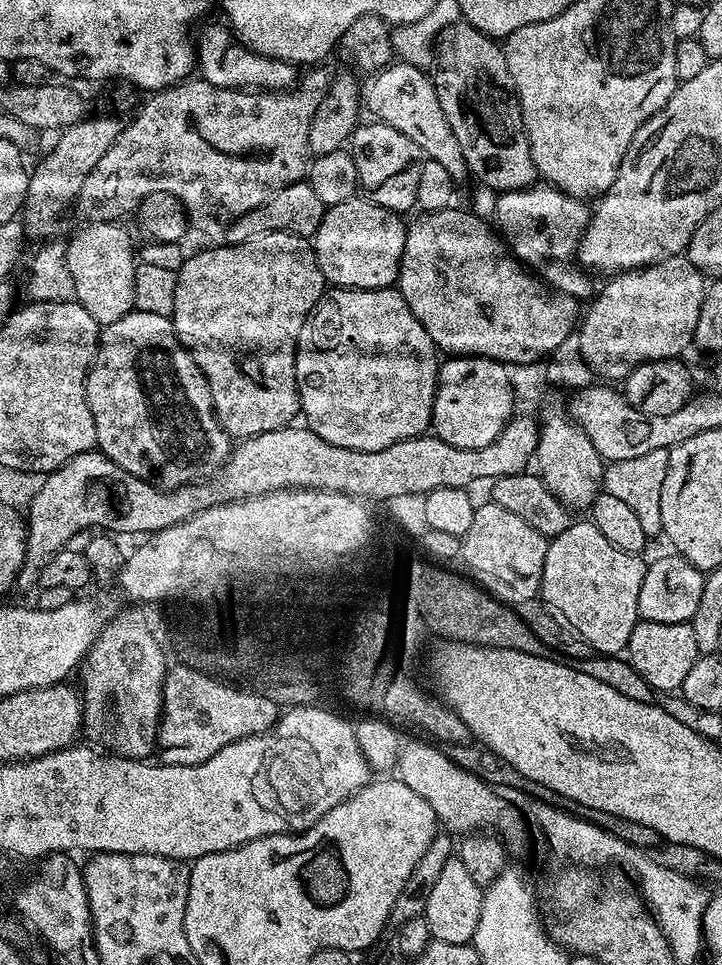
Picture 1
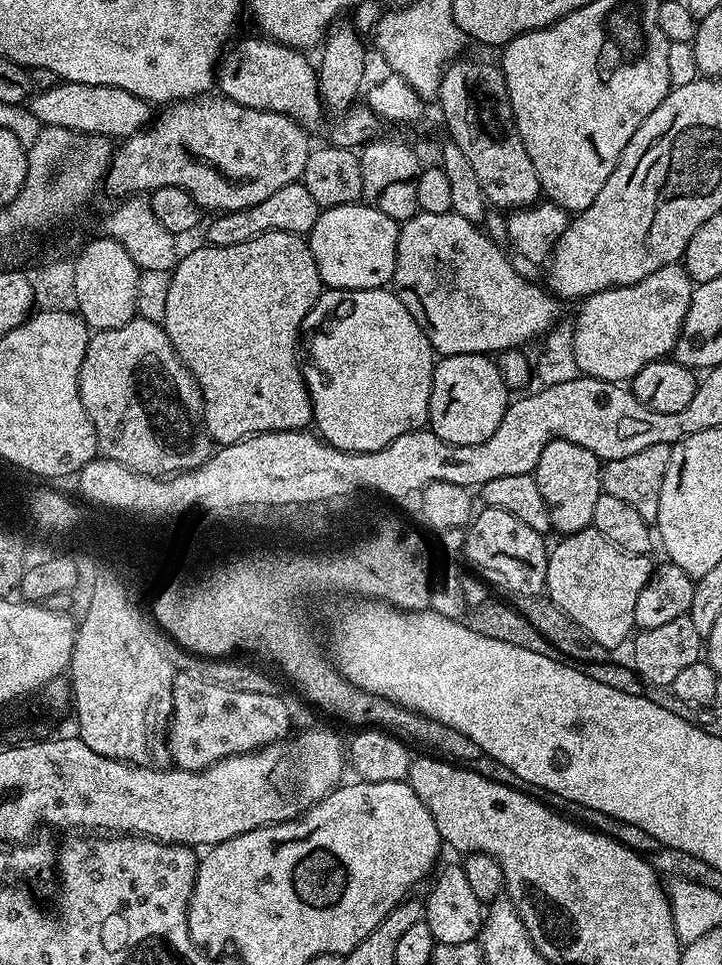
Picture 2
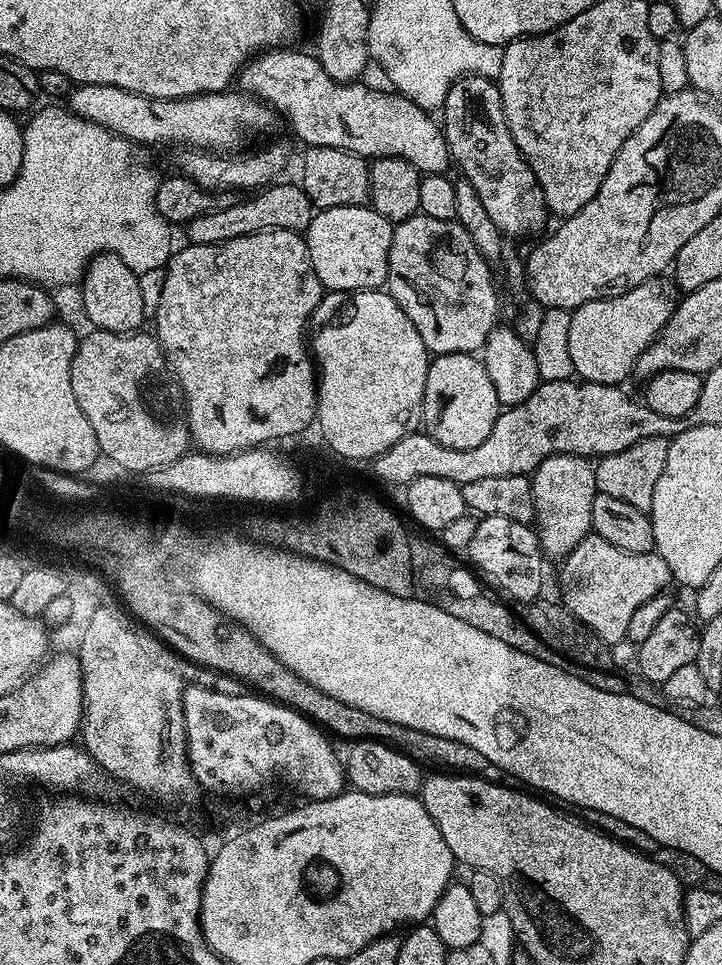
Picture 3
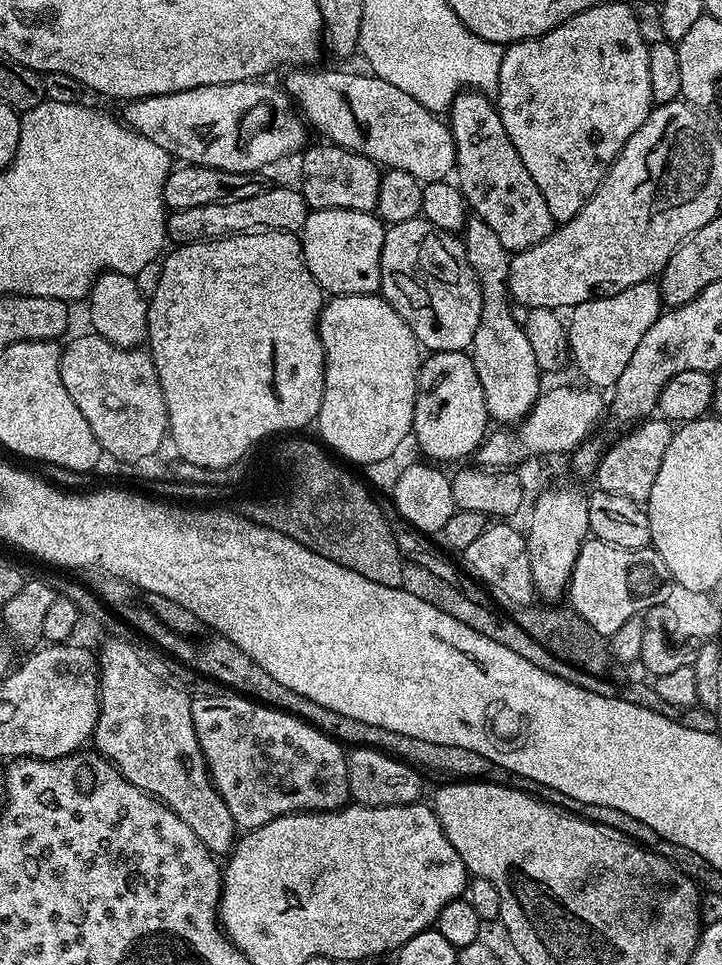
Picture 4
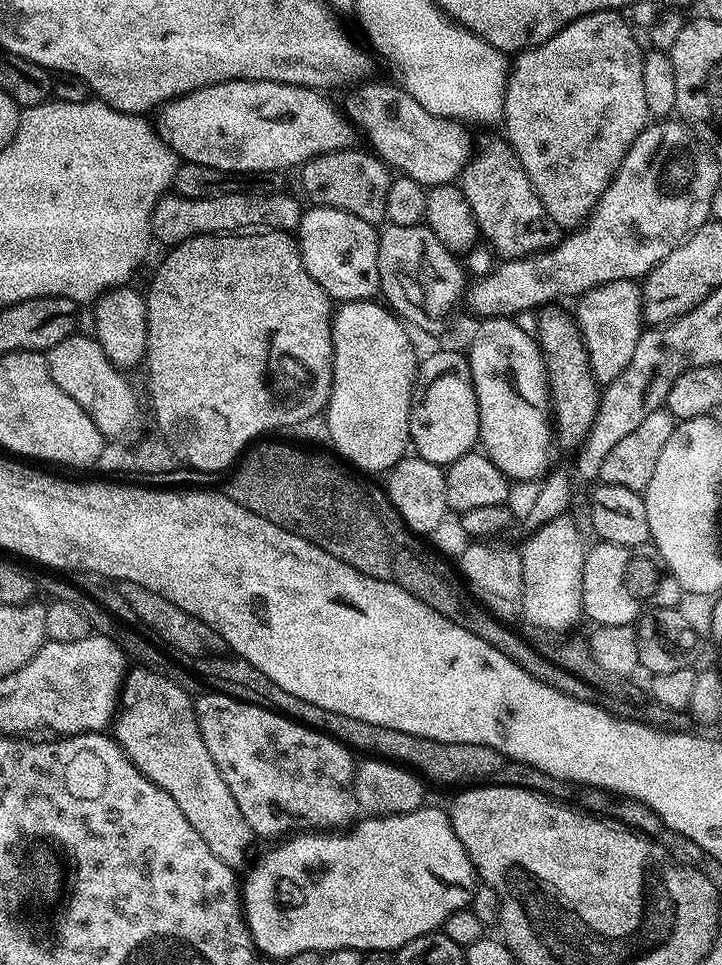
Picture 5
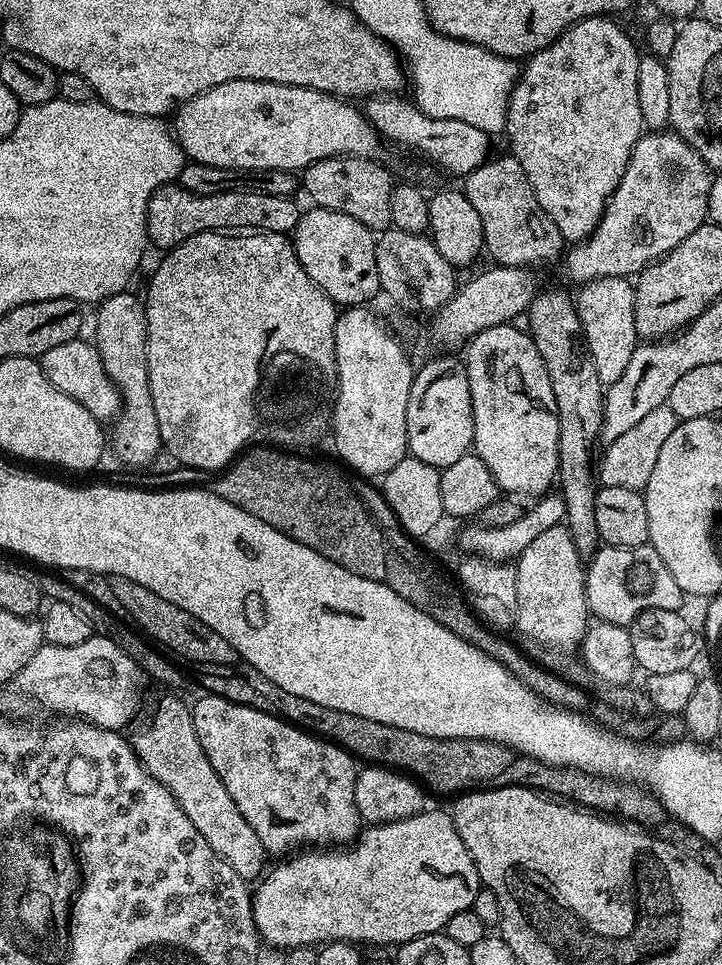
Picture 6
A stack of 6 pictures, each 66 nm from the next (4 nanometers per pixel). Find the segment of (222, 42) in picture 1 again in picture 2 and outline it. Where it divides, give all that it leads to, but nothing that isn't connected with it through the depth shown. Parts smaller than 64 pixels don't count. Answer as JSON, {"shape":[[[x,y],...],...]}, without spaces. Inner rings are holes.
{"shape":[[[267,38],[259,39],[244,40],[237,48],[229,47],[221,55],[214,81],[219,95],[247,108],[286,114],[291,120],[297,120],[305,130],[312,130],[320,115],[326,112],[313,61],[311,64],[301,49],[277,44]]]}

